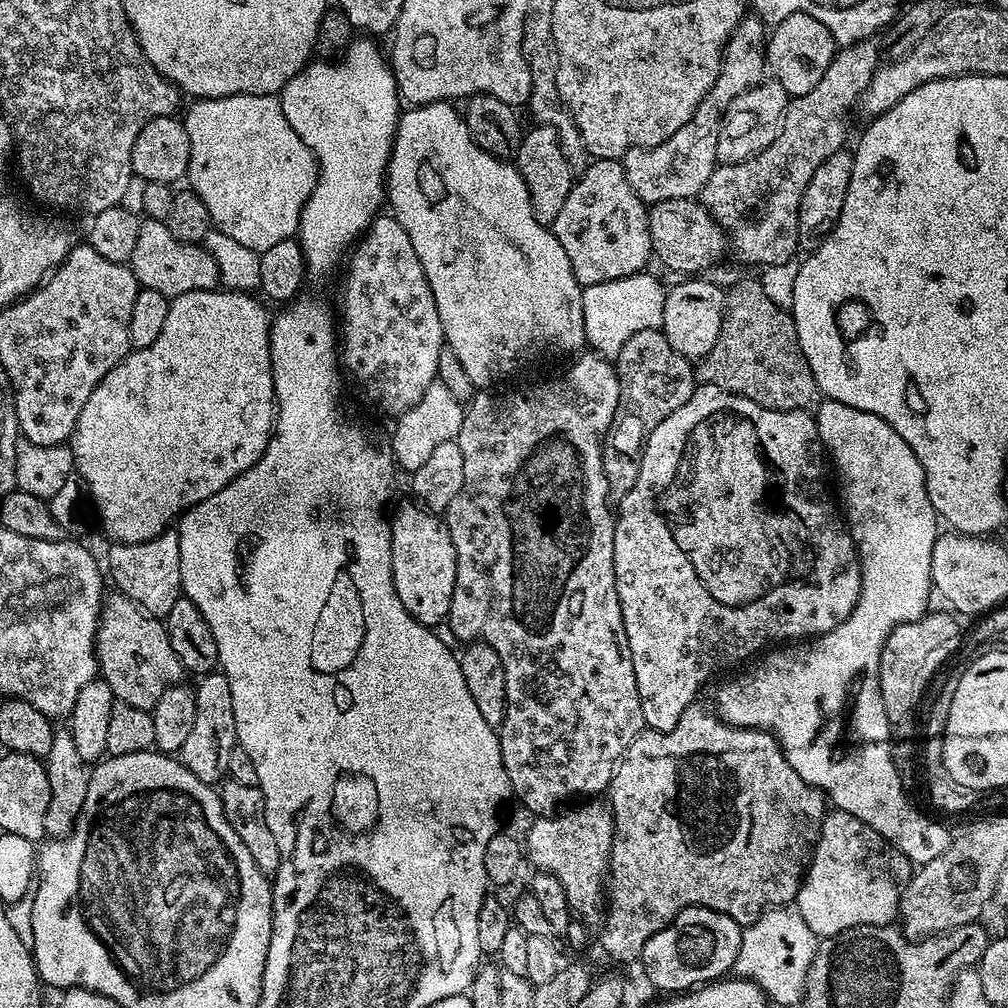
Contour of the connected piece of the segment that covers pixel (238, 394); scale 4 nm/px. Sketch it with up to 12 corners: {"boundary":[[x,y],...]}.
{"boundary":[[169,299],[70,447],[117,544],[262,458],[270,312]]}

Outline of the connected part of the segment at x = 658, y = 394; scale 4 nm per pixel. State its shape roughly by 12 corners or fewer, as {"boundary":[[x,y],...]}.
{"boundary":[[659,328],[614,357],[620,405],[603,437],[609,493],[638,482],[647,432],[698,383]]}

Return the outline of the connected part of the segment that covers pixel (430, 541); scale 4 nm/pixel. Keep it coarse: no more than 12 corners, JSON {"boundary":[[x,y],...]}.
{"boundary":[[419,503],[391,517],[392,577],[422,625],[448,619],[456,555]]}

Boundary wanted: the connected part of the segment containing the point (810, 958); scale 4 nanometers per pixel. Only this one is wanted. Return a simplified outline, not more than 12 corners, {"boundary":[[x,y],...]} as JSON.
{"boundary":[[795,907],[744,928],[732,972],[799,1005],[818,938]]}

